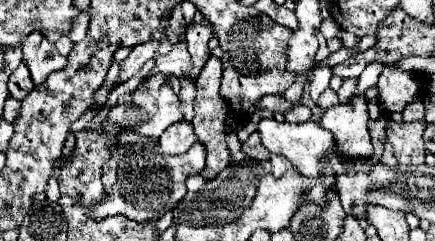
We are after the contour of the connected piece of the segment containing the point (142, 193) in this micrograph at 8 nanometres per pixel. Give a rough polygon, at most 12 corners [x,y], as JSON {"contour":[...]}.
{"contour":[[151,142],[115,146],[105,198],[87,216],[157,220],[205,166],[195,142],[163,156]]}

